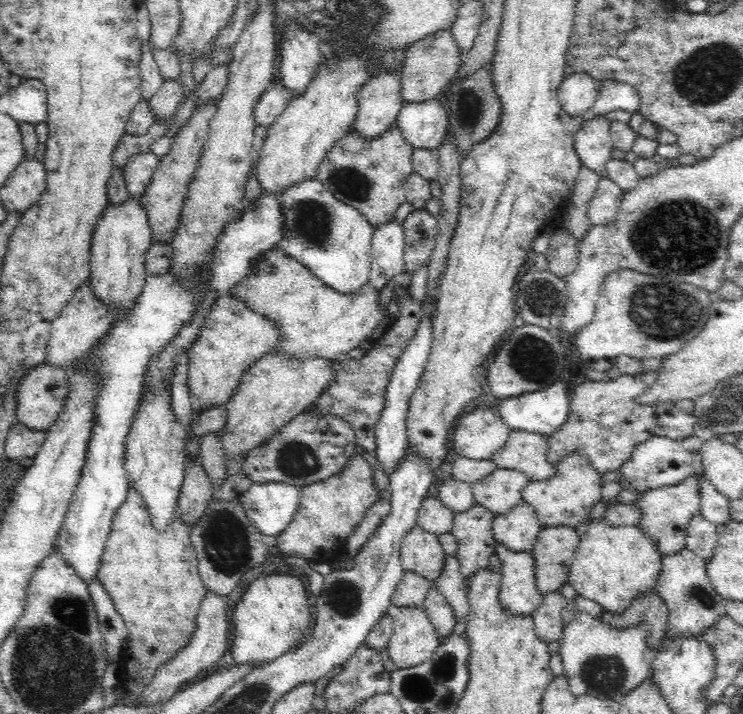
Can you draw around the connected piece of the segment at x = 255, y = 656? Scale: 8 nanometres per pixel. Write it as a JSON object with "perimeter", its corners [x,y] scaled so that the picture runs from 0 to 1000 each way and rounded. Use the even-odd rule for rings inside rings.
{"perimeter":[[[366,804],[366,807],[347,807],[331,824],[323,842],[318,846],[310,864],[311,885],[310,905],[312,922],[322,933],[350,933],[373,923],[385,912],[396,910],[409,898],[420,884],[420,860],[417,859],[419,835],[406,812],[401,807],[382,807],[382,804]]]}

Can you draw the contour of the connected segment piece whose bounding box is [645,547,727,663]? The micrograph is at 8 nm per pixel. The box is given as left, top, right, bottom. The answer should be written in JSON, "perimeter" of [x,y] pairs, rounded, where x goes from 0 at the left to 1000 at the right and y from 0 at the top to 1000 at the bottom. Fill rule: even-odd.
{"perimeter":[[[921,766],[906,777],[892,780],[882,825],[899,850],[900,868],[896,885],[887,901],[868,913],[868,926],[872,929],[878,929],[888,916],[888,905],[894,905],[896,899],[913,896],[913,894],[942,894],[964,867],[978,860],[976,840],[966,833],[953,810],[950,786],[926,766]]]}

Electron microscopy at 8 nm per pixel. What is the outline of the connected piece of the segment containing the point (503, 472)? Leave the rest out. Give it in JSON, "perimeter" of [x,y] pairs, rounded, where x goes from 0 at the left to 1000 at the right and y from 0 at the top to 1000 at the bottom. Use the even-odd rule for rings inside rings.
{"perimeter":[[[676,655],[633,679],[638,704],[670,723],[704,704],[701,689],[712,675],[700,657]]]}

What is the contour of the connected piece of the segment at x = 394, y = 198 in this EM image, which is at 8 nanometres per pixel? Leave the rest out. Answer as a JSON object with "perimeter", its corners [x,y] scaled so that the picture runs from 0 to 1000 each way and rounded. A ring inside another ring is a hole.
{"perimeter":[[[533,174],[526,175],[514,190],[495,192],[486,190],[485,186],[474,183],[474,179],[462,188],[458,196],[450,199],[450,204],[444,207],[435,220],[433,227],[428,232],[425,249],[436,259],[439,266],[443,266],[458,282],[464,282],[466,286],[475,287],[487,298],[487,304],[498,311],[503,319],[521,314],[532,305],[532,297],[542,283],[548,283],[545,273],[545,252],[557,242],[553,221],[559,207],[545,192],[540,189],[538,181]]]}

